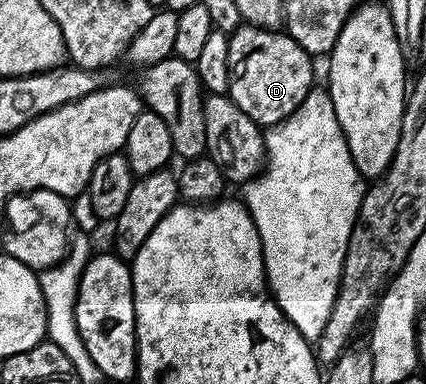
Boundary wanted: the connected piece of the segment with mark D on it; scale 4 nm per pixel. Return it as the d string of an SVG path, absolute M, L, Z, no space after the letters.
M241 24L235 32L228 34L229 92L228 96L251 120L262 127L272 127L286 121L303 103L303 99L314 88L313 65L310 57L295 39L277 29L260 29L258 25Z

